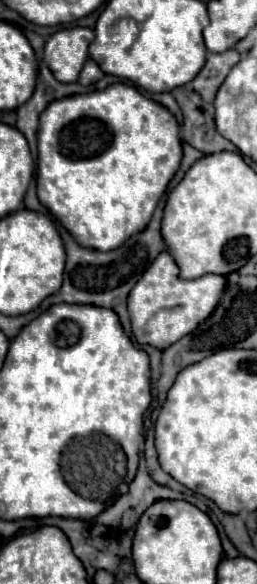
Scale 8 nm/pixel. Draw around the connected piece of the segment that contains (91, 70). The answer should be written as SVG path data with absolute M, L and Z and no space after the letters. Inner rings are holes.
M88 59L86 63L84 63L84 67L82 67L82 71L80 71L80 79L78 79L78 83L80 85L94 85L96 81L100 81L104 77L104 73L100 71L100 67L94 63L94 59Z

